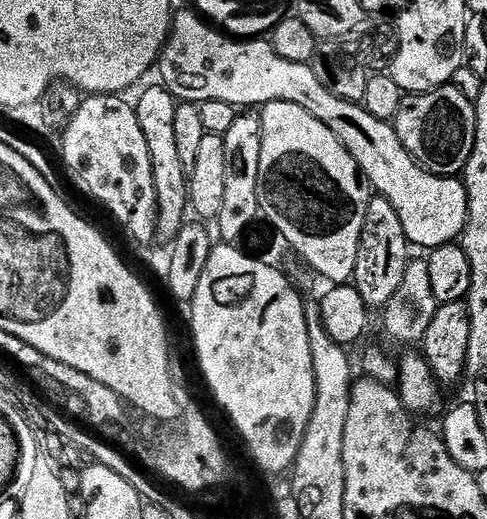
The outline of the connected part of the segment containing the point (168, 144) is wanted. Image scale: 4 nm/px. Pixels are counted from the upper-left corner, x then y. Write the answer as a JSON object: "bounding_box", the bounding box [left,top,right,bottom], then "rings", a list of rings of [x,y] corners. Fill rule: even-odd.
{"bounding_box":[134,86,189,242],"rings":[[[163,86],[148,88],[137,100],[134,107],[138,114],[138,126],[142,126],[142,134],[146,134],[146,142],[150,146],[150,166],[154,170],[154,188],[158,194],[157,237],[171,242],[183,230],[186,217],[189,215],[188,178],[189,173],[182,166],[182,157],[178,154],[174,135],[174,114],[178,101]]]}

